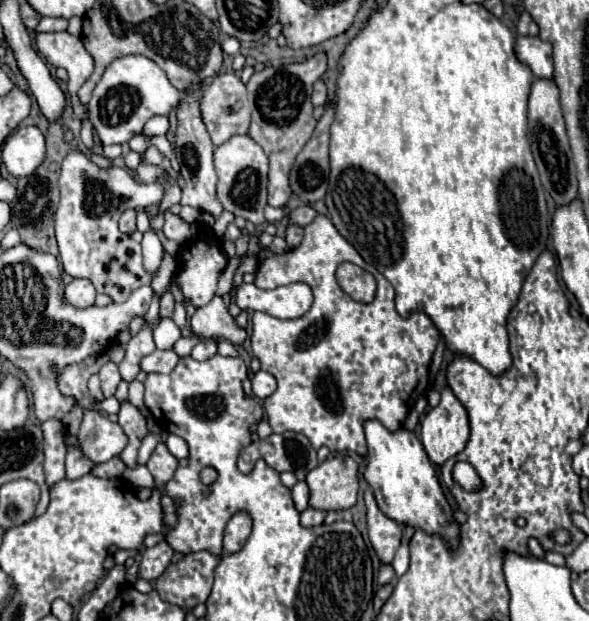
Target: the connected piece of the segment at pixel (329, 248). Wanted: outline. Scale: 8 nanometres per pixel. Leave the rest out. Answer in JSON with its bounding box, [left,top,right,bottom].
[252,215,438,457]

